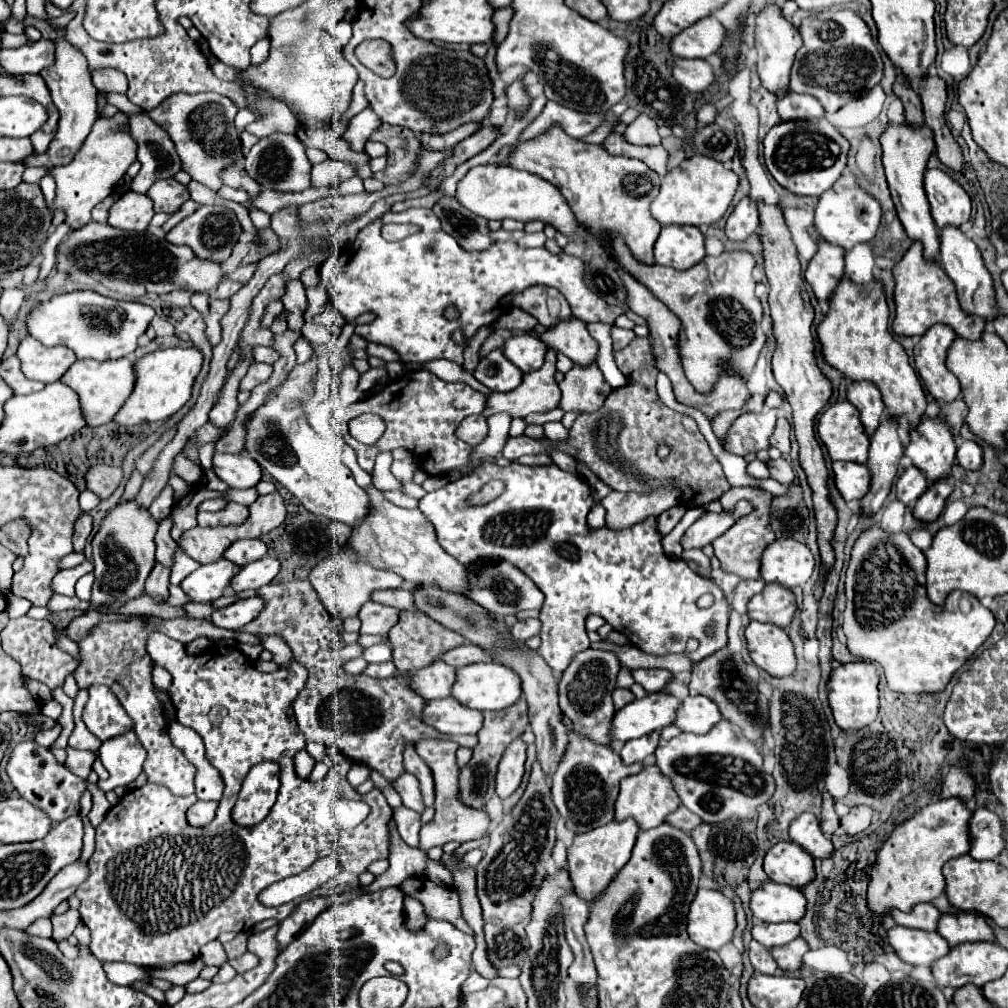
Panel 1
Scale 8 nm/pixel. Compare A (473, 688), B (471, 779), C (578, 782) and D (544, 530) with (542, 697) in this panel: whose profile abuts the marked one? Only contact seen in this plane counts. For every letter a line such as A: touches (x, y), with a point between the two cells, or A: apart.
A: touches (513, 670)
B: touches (527, 710)
C: touches (563, 755)
D: touches (547, 664)

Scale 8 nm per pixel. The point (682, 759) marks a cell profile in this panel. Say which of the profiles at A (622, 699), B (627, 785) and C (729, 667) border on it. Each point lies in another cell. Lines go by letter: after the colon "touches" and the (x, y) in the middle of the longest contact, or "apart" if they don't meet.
A: apart
B: touches (670, 781)
C: touches (741, 731)

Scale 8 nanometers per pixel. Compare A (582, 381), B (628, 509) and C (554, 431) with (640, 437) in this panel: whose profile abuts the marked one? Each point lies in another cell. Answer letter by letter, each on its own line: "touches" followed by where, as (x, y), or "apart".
A: touches (599, 407)
B: touches (651, 491)
C: touches (559, 442)

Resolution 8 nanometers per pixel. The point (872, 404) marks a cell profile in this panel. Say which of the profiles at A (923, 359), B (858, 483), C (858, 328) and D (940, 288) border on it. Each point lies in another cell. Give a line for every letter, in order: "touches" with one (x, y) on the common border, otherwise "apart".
A: apart
B: apart
C: touches (877, 388)
D: apart

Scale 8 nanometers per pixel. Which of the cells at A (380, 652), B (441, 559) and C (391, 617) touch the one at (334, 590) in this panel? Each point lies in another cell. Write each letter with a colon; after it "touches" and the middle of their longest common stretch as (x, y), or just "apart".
A: apart
B: touches (377, 567)
C: touches (363, 605)

